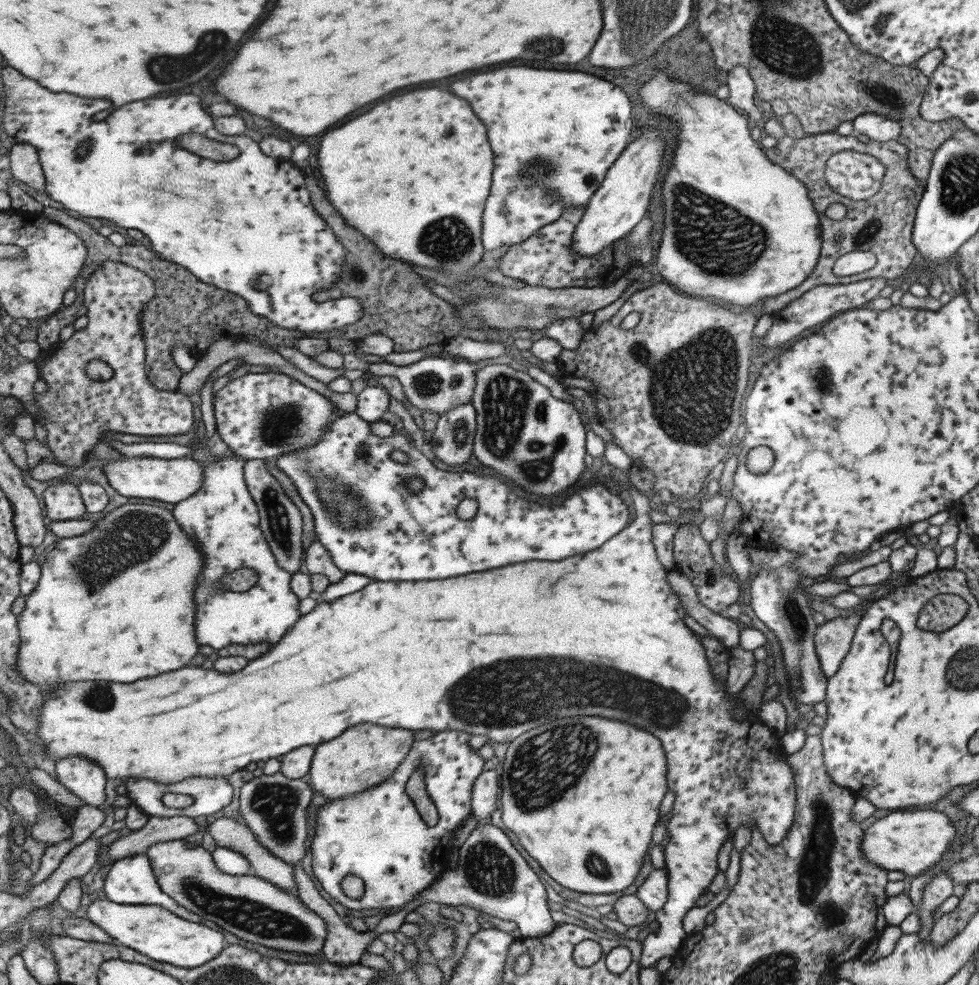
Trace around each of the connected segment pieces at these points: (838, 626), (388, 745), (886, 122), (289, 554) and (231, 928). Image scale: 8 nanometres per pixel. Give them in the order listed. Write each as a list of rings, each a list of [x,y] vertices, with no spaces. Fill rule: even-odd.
[[[868,597],[862,602],[862,609],[859,615],[850,615],[846,618],[835,617],[817,625],[814,632],[813,646],[816,650],[816,657],[825,678],[835,674],[843,657],[849,650],[856,623],[866,608],[874,601]]]
[[[373,723],[353,726],[341,736],[316,747],[316,753],[310,770],[312,787],[315,792],[322,794],[328,801],[346,798],[350,794],[363,792],[372,786],[386,782],[388,778],[396,774],[415,743],[415,734],[407,728],[389,728]]]
[[[864,112],[851,121],[854,133],[865,134],[871,141],[887,142],[897,138],[899,134],[898,122],[874,112]]]
[[[248,459],[246,481],[255,503],[259,506],[262,531],[270,544],[278,563],[293,574],[305,570],[305,548],[303,542],[304,520],[302,514],[277,478],[269,472],[265,459]]]
[[[183,840],[163,841],[154,844],[147,850],[155,877],[163,892],[191,912],[199,914],[203,919],[215,923],[225,931],[249,942],[265,947],[302,954],[319,954],[324,950],[329,935],[329,925],[319,914],[311,910],[295,895],[283,891],[281,887],[257,876],[231,876],[215,863],[214,853],[201,848],[197,843]]]

